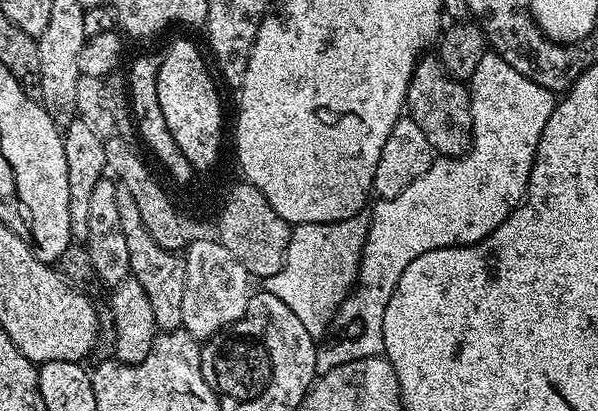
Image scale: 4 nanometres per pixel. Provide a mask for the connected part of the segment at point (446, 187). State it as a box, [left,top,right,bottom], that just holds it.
[316,51,556,376]

